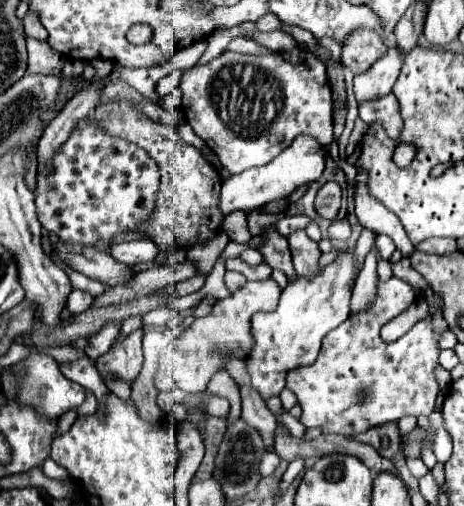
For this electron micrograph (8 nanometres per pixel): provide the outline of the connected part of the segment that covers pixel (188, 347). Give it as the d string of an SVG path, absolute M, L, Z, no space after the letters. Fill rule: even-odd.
M263 279L263 281L247 281L247 285L243 285L241 289L237 289L235 293L231 293L229 297L225 299L219 299L211 313L201 317L201 319L195 319L173 343L171 343L171 349L169 349L169 355L167 355L167 361L171 365L171 379L175 381L175 385L181 389L181 391L187 391L187 393L199 393L207 387L207 381L211 379L211 371L199 371L195 365L193 365L193 353L203 353L209 349L211 343L221 343L225 351L233 353L235 357L241 357L245 359L251 349L253 349L253 335L251 335L251 317L253 313L257 311L273 311L277 307L277 301L279 301L279 295L281 295L281 287L273 281L273 279Z

